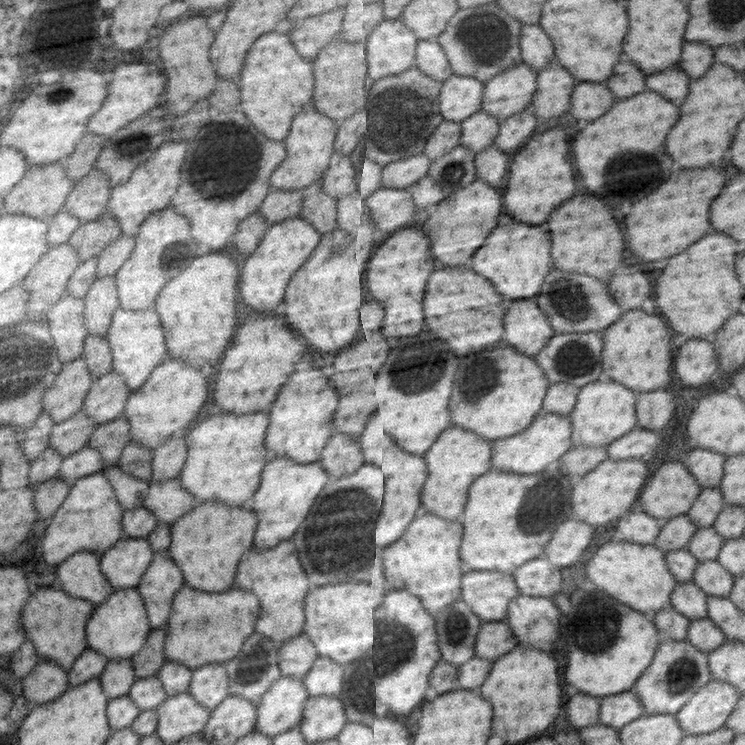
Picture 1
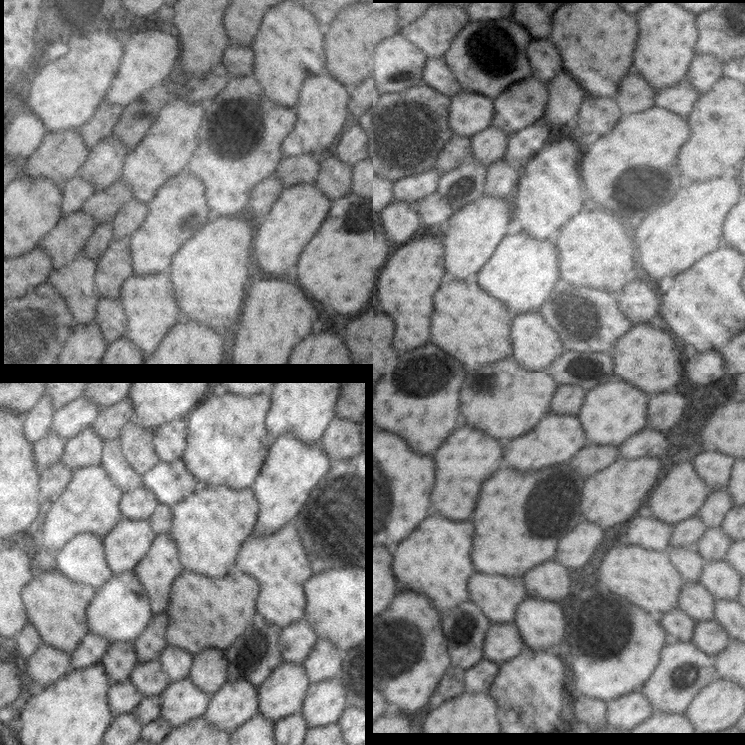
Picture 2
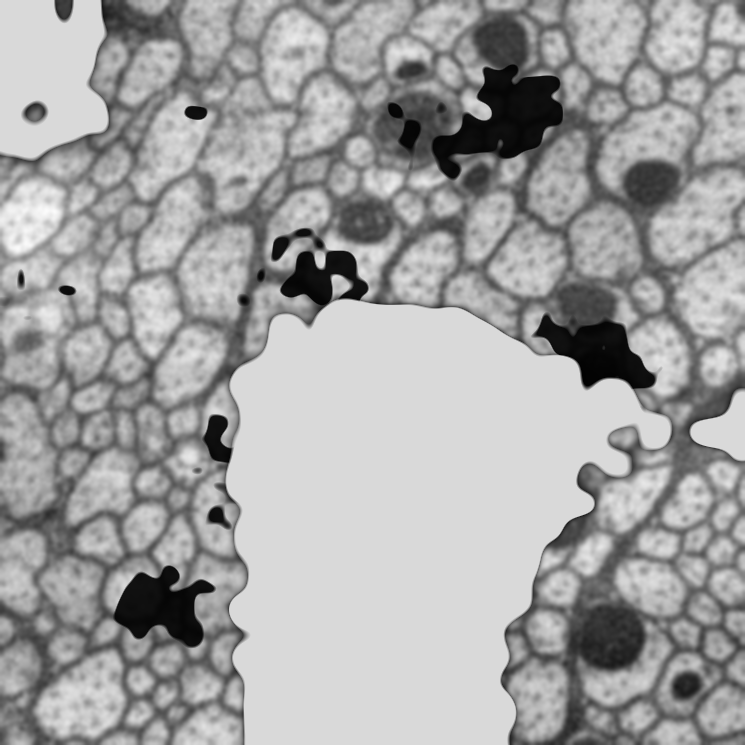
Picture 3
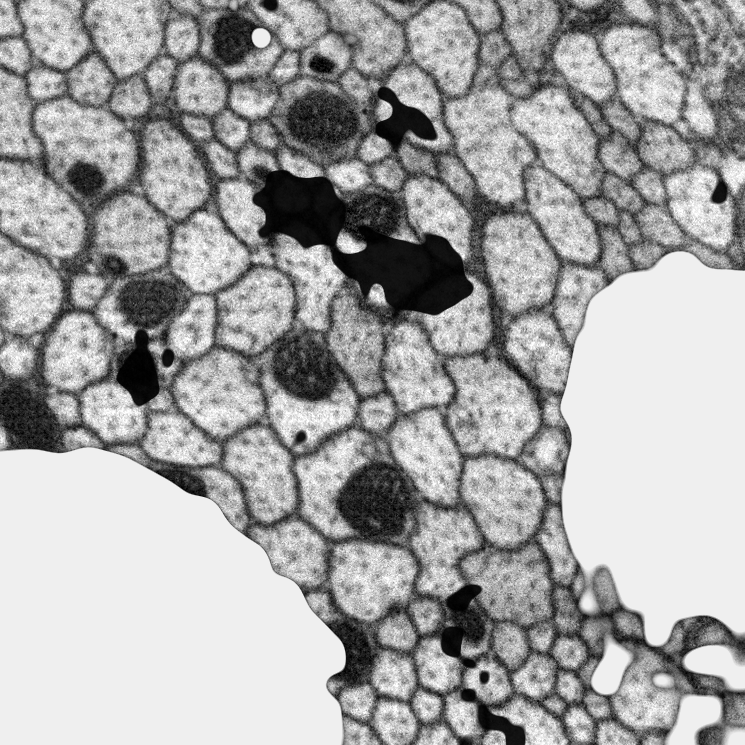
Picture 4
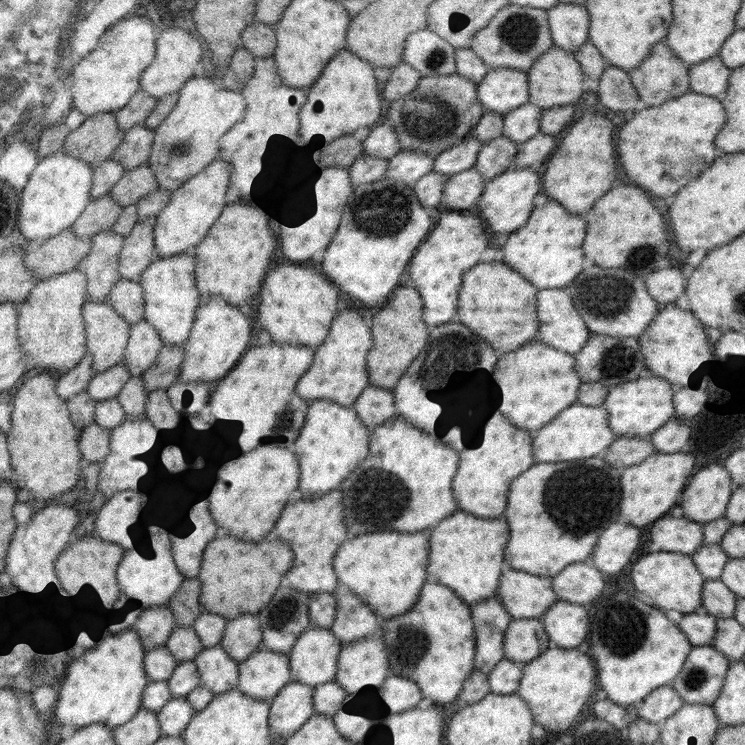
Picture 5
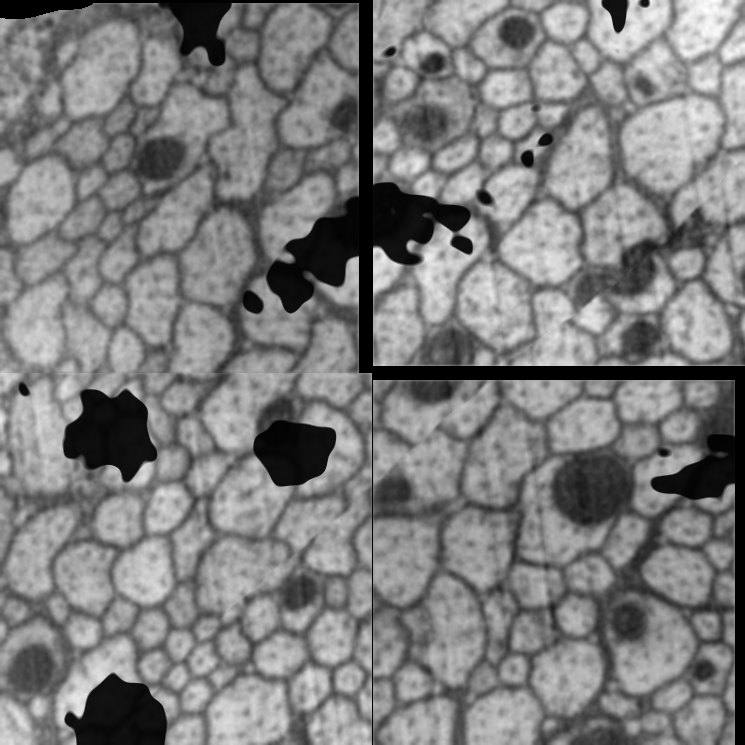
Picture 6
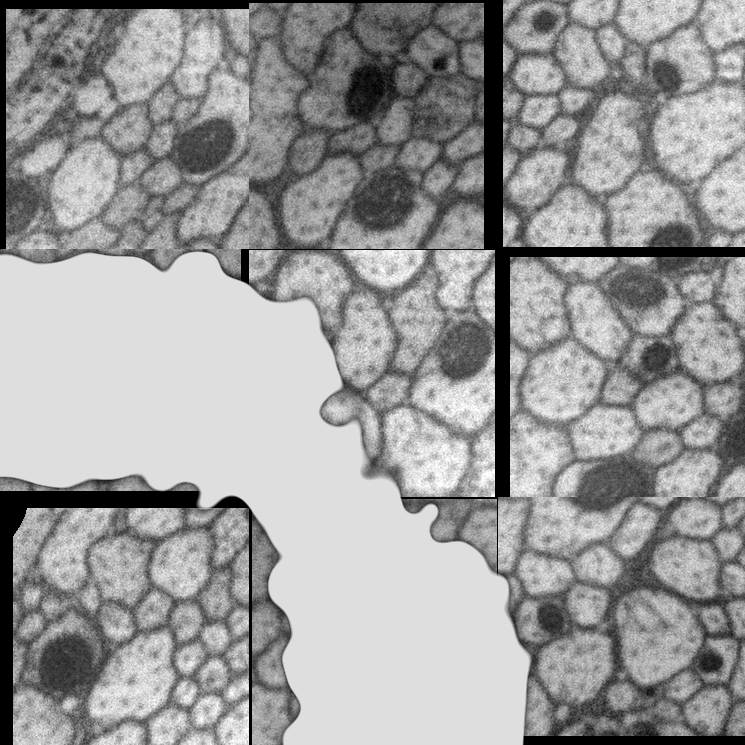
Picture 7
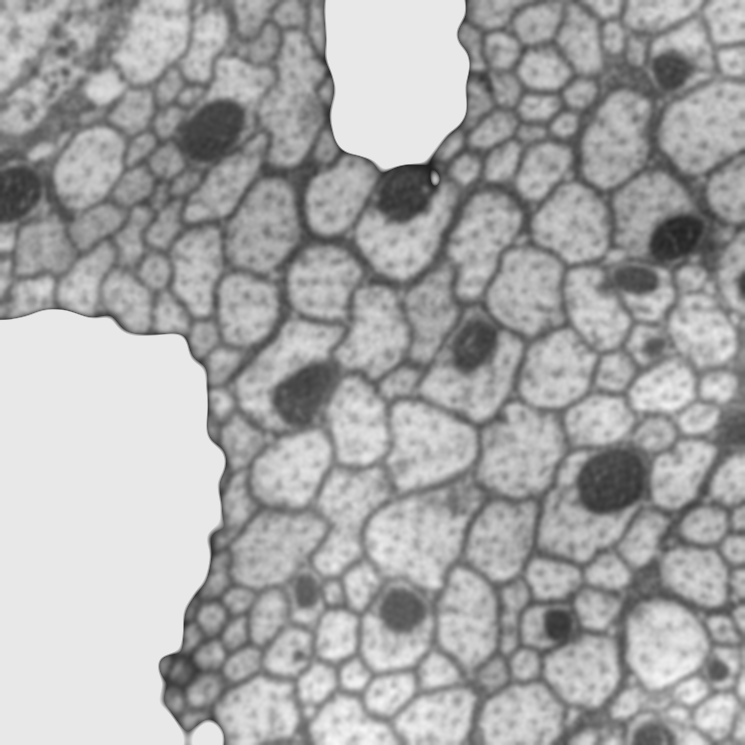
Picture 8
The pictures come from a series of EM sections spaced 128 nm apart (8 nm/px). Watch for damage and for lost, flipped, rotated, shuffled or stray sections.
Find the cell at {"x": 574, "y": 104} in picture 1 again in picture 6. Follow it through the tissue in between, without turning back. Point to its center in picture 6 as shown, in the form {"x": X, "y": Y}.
{"x": 607, "y": 82}

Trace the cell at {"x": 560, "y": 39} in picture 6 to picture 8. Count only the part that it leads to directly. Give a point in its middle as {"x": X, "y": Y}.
{"x": 604, "y": 0}

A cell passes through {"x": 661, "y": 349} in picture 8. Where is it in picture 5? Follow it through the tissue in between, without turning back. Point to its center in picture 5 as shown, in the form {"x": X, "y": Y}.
{"x": 606, "y": 360}

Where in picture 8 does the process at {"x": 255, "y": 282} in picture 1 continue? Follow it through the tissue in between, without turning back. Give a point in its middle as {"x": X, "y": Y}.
{"x": 333, "y": 197}

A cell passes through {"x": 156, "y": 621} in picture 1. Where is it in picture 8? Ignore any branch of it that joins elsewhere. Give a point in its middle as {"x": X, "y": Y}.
{"x": 231, "y": 510}

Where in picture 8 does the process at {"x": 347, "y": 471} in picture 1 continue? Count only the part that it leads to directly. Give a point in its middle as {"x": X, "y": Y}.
{"x": 399, "y": 384}

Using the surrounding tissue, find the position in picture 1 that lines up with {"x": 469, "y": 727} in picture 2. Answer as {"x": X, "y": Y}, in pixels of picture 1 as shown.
{"x": 469, "y": 721}

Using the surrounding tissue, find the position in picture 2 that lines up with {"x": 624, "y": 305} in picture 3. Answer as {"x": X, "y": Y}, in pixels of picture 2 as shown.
{"x": 623, "y": 307}

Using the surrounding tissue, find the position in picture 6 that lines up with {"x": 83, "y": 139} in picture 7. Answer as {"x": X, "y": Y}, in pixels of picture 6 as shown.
{"x": 52, "y": 144}

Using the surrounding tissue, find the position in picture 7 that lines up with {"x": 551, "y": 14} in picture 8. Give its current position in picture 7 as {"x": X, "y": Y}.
{"x": 557, "y": 12}

